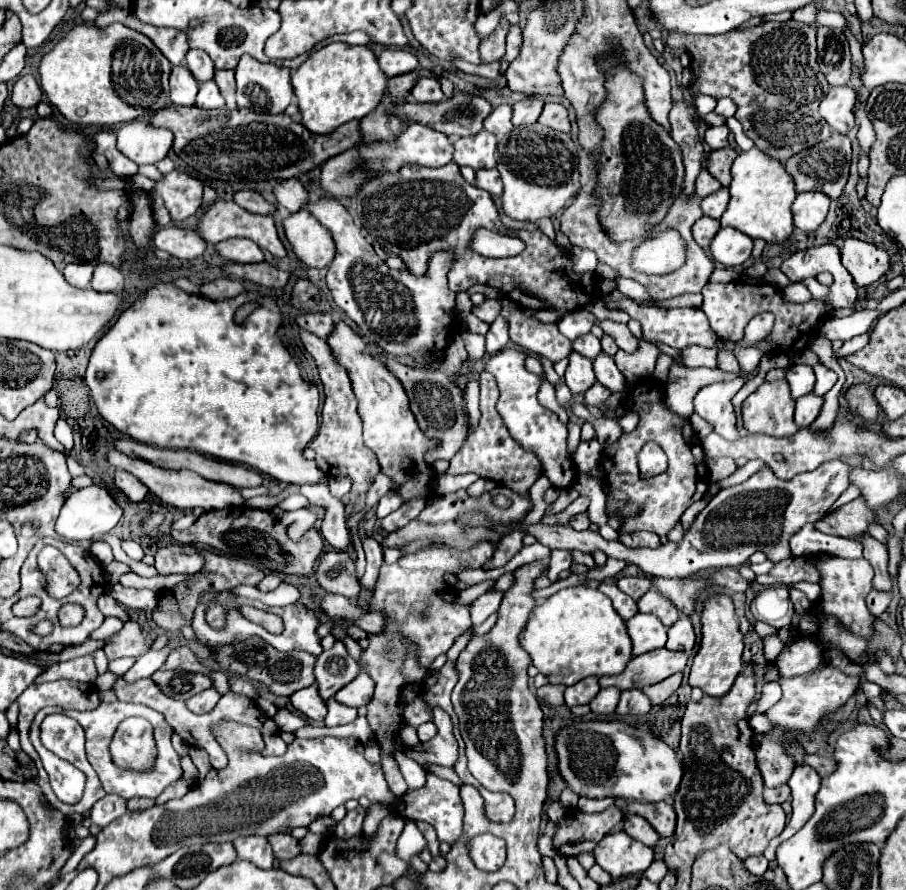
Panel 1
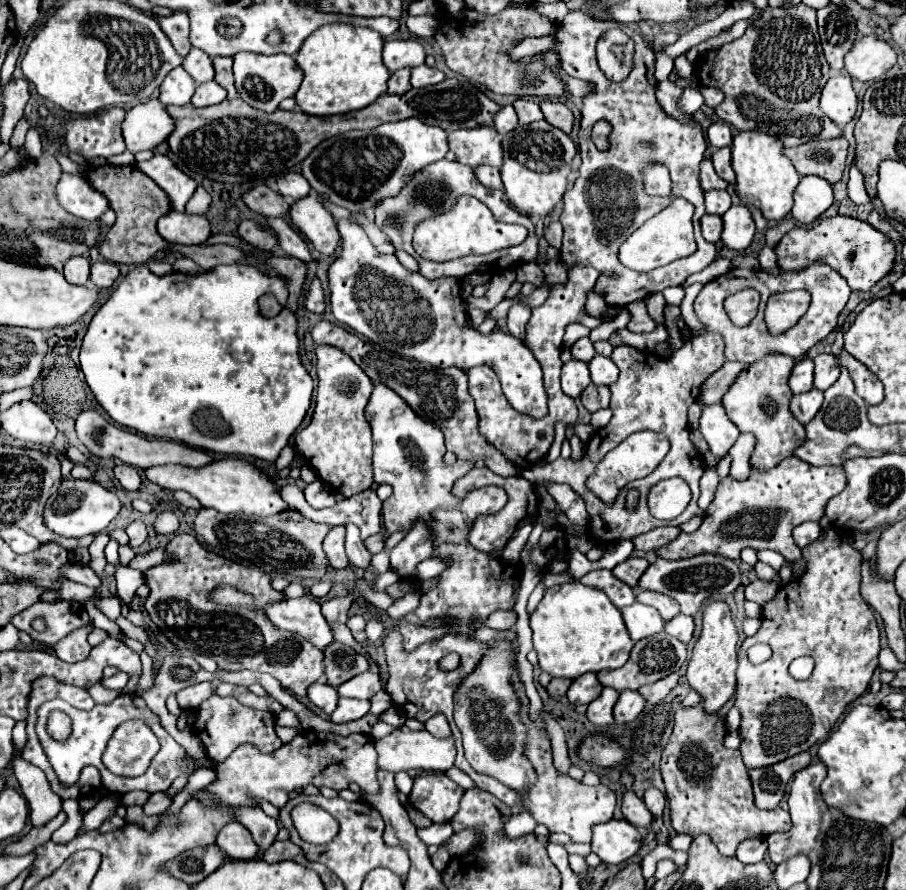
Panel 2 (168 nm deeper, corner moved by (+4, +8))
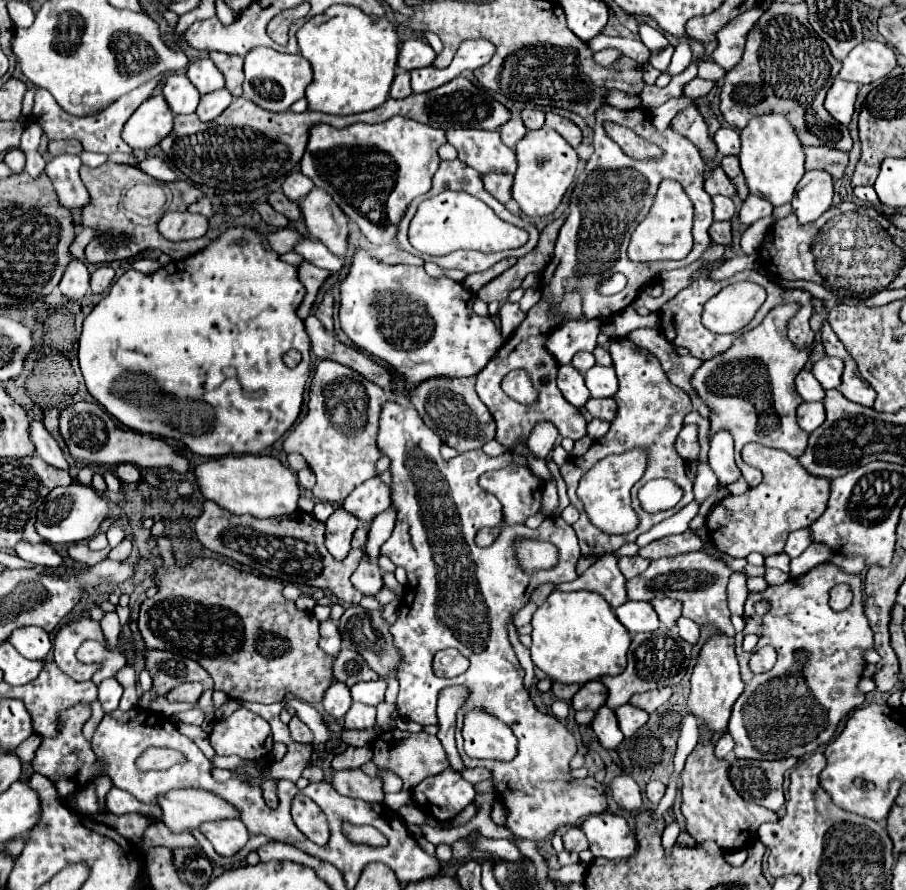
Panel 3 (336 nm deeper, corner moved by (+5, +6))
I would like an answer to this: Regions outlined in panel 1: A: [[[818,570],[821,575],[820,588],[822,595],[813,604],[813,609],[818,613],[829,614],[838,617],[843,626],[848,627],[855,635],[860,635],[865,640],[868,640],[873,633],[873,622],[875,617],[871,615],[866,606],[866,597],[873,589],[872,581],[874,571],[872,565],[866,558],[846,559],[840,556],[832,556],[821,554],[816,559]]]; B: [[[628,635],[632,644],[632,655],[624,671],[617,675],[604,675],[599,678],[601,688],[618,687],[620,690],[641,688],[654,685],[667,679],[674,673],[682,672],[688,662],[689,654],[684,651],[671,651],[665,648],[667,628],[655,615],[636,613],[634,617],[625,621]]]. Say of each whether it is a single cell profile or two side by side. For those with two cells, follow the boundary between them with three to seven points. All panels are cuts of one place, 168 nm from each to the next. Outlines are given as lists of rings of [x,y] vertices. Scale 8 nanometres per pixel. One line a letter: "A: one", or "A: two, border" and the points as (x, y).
A: one
B: two, border (664, 648), (654, 648), (633, 657)

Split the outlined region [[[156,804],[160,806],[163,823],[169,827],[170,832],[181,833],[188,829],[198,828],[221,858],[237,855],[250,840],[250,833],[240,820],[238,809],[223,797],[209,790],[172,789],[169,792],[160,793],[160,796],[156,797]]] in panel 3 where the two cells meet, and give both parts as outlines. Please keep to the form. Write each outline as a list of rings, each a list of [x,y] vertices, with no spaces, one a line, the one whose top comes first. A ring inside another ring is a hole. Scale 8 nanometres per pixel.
[[[200,788],[172,789],[156,797],[162,820],[170,832],[181,833],[202,823],[240,820],[238,809],[223,797]]]
[[[222,819],[205,822],[198,830],[205,835],[221,858],[237,855],[250,840],[250,833],[241,820]]]

